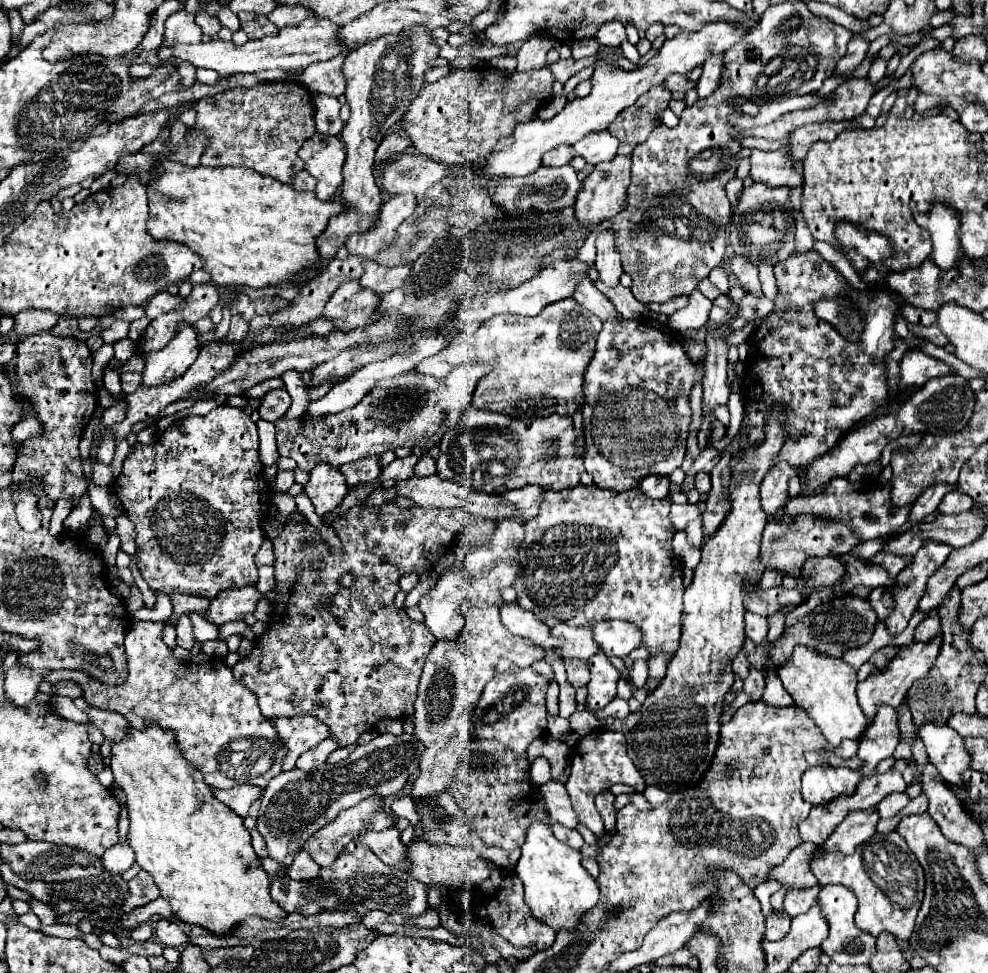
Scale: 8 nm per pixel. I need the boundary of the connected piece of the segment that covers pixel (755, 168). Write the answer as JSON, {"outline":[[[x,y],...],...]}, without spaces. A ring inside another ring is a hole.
{"outline":[[[787,150],[775,152],[751,152],[751,178],[755,182],[769,182],[771,186],[801,186],[803,176],[795,170],[797,160],[789,156]]]}

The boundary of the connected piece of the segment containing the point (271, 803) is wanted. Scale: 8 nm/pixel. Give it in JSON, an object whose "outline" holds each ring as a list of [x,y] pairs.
{"outline":[[[379,734],[369,744],[357,746],[357,750],[337,762],[321,764],[313,770],[289,770],[275,776],[261,796],[261,808],[257,816],[257,832],[265,838],[269,856],[289,868],[295,854],[305,842],[325,824],[329,824],[345,808],[369,796],[395,796],[407,780],[417,772],[423,754],[423,744],[409,734],[393,736]]]}

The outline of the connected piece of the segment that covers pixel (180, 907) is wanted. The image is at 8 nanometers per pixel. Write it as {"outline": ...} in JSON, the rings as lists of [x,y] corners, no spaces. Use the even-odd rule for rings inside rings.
{"outline":[[[151,724],[147,730],[129,730],[129,738],[119,742],[119,744],[113,744],[113,750],[111,750],[111,768],[113,768],[113,776],[115,776],[115,782],[119,784],[119,788],[125,792],[127,796],[127,808],[129,808],[129,820],[131,820],[131,826],[129,826],[129,844],[131,848],[135,850],[137,854],[137,864],[149,872],[157,884],[157,888],[161,890],[161,898],[165,898],[169,904],[171,904],[171,910],[173,914],[185,922],[185,924],[191,924],[191,926],[201,926],[205,930],[209,930],[213,936],[227,936],[231,934],[237,924],[241,924],[247,916],[261,916],[265,920],[283,920],[287,918],[287,914],[279,908],[279,904],[271,898],[269,894],[269,878],[267,878],[267,872],[263,870],[261,866],[261,858],[255,854],[253,846],[251,846],[251,836],[249,836],[249,830],[243,826],[243,820],[237,818],[237,814],[233,814],[233,810],[229,810],[225,804],[221,804],[219,800],[213,798],[211,794],[211,786],[207,786],[203,782],[203,776],[201,772],[189,764],[185,758],[183,758],[183,752],[179,750],[177,742],[175,742],[175,734],[173,732],[167,732],[155,724]]]}

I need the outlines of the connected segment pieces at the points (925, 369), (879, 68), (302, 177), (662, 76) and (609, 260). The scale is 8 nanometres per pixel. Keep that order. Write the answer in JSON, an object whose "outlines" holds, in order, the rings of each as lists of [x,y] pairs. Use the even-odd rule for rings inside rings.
{"outlines":[[[[921,350],[907,352],[905,358],[901,360],[901,386],[905,390],[911,390],[915,386],[919,388],[927,380],[939,378],[939,376],[945,376],[945,374],[955,374],[955,370],[949,364],[945,364],[937,358],[927,356]]],[[[875,60],[869,68],[869,74],[867,74],[867,80],[869,82],[879,82],[883,76],[885,76],[885,68],[887,68],[887,62],[885,60]]],[[[301,170],[301,172],[297,172],[297,174],[293,176],[291,186],[293,186],[295,190],[303,190],[303,192],[307,192],[307,190],[315,190],[315,180],[309,178],[309,174]]],[[[713,22],[703,26],[699,32],[683,32],[671,40],[667,40],[657,56],[653,56],[647,64],[635,68],[635,70],[625,70],[621,66],[611,66],[601,62],[591,78],[593,90],[587,98],[575,98],[573,102],[567,102],[565,108],[551,120],[531,120],[525,124],[515,126],[515,142],[491,156],[487,156],[487,166],[481,172],[481,178],[477,184],[483,184],[487,178],[497,178],[497,176],[527,176],[533,174],[541,166],[541,158],[545,152],[557,148],[559,144],[573,144],[579,142],[585,134],[593,130],[607,130],[609,124],[615,120],[615,116],[623,110],[629,108],[641,94],[645,94],[649,88],[663,84],[671,74],[689,74],[695,66],[707,60],[711,54],[725,54],[733,44],[737,44],[743,38],[735,30],[731,22]]],[[[603,230],[597,236],[597,272],[599,278],[605,286],[617,286],[619,278],[623,274],[621,268],[621,256],[615,248],[615,240],[617,240],[617,232],[615,230]]]]}

